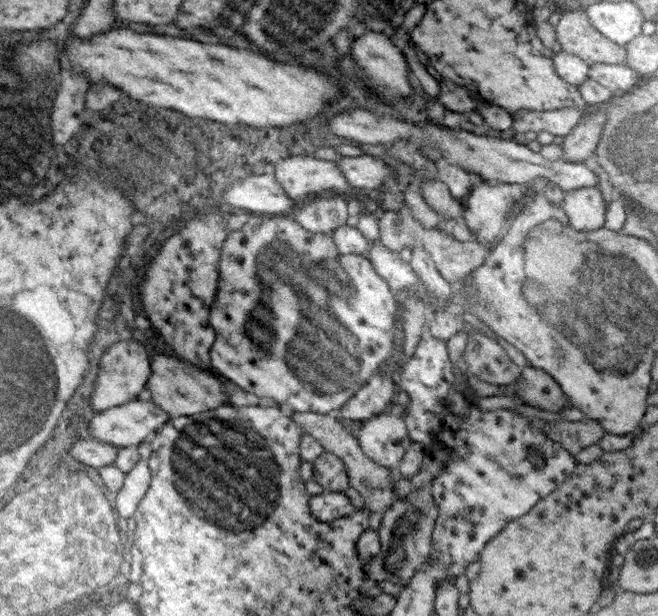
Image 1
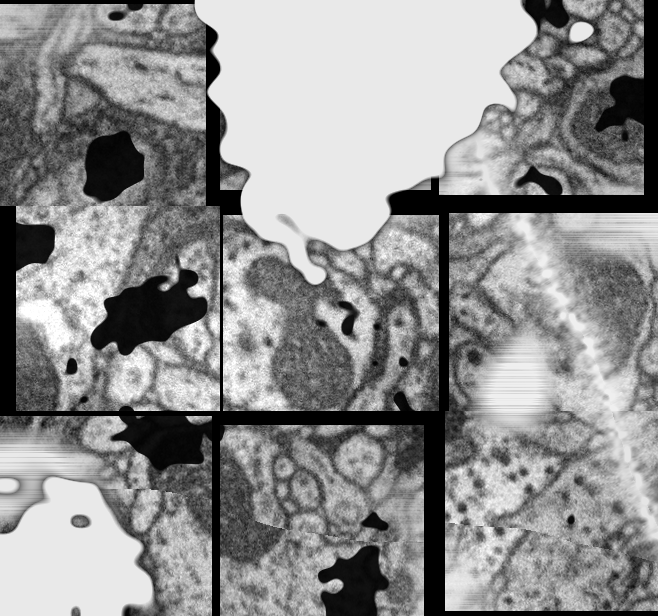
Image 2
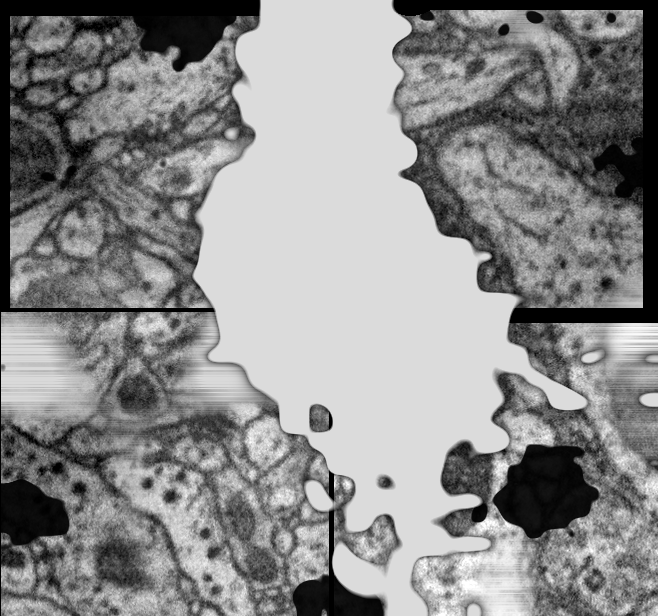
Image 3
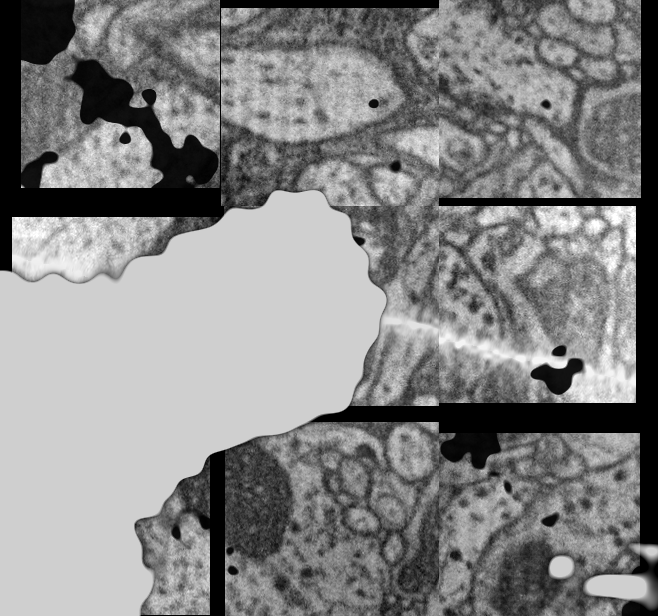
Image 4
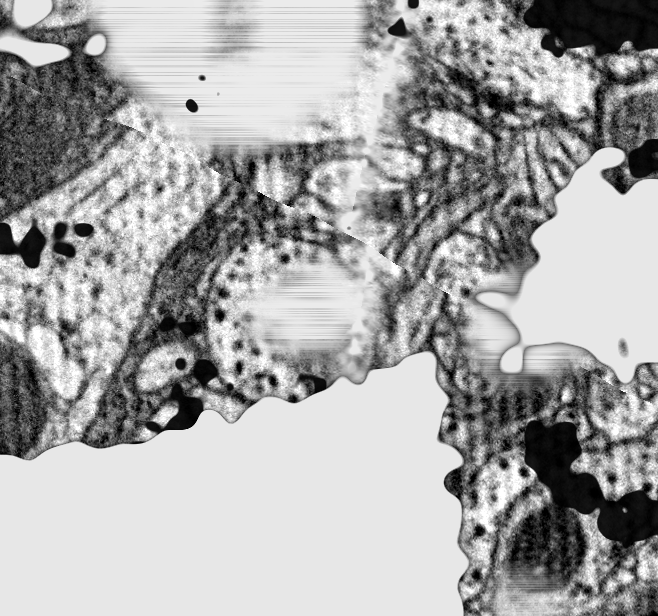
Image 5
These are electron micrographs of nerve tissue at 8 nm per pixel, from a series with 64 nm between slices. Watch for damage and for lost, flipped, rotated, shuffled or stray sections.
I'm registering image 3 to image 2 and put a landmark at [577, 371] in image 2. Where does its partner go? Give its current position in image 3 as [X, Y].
[81, 364]

